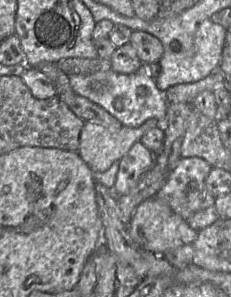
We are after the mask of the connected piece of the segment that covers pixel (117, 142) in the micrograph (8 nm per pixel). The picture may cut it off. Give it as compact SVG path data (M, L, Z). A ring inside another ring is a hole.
M155 119L147 120L142 126L120 129L93 122L85 122L81 130L78 153L93 172L105 172L119 162L152 127L158 125Z

